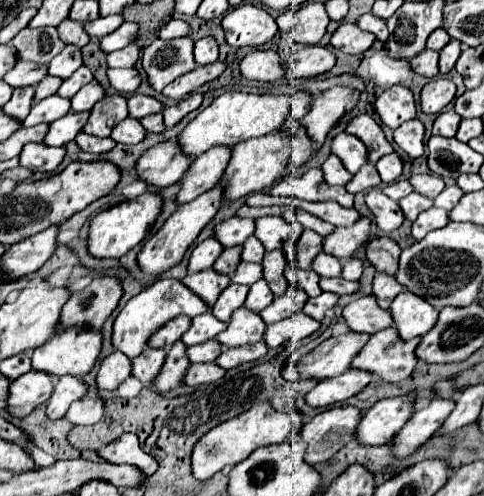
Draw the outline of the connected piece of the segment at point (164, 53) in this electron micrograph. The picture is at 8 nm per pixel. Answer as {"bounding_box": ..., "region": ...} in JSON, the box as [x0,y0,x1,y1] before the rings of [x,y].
{"bounding_box":[142,38,196,92],"region":[[[176,38],[176,40],[154,40],[142,52],[142,68],[146,72],[148,84],[162,92],[172,80],[190,72],[196,62],[192,56],[192,38]]]}

